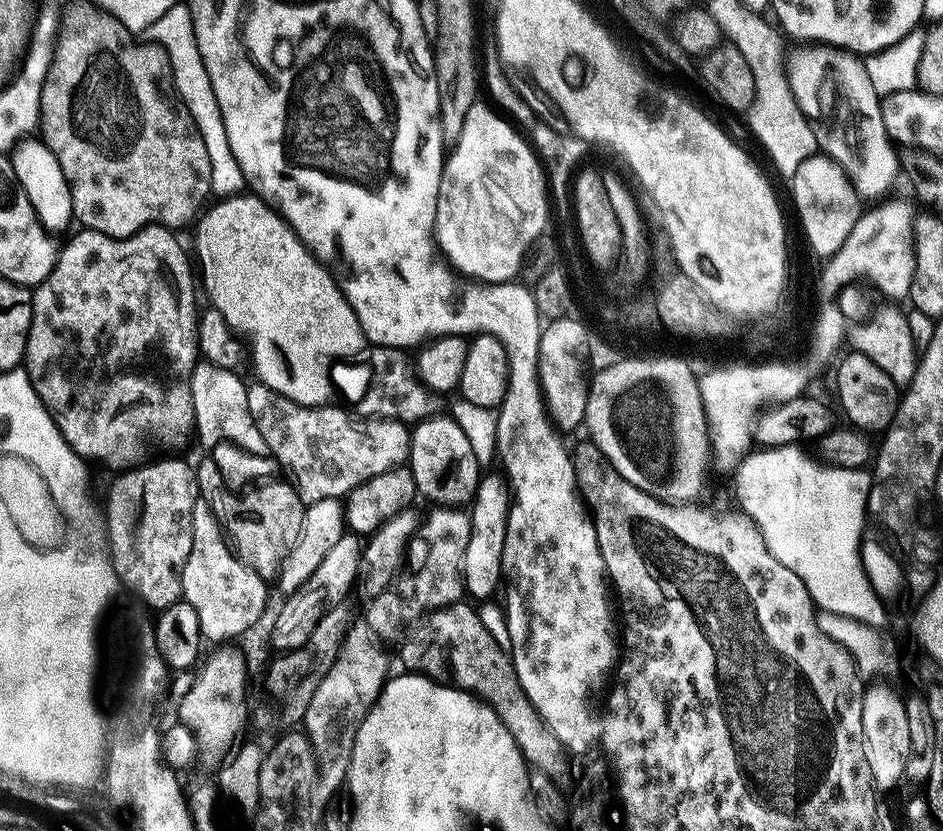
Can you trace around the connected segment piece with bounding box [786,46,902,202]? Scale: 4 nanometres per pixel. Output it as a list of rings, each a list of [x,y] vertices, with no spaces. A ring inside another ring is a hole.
[[[827,46],[803,48],[805,49],[794,53],[792,57],[787,57],[788,81],[802,114],[811,122],[819,151],[829,156],[844,171],[857,197],[864,199],[865,196],[866,199],[872,200],[870,202],[887,197],[896,175],[901,175],[902,160],[900,156],[896,157],[897,145],[889,138],[886,126],[882,122],[882,97],[875,92],[867,78],[865,61],[855,54]]]

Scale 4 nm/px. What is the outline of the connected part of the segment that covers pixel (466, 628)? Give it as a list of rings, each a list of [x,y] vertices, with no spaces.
[[[468,602],[448,604],[445,608],[436,608],[419,617],[407,629],[409,632],[403,633],[404,641],[400,644],[401,662],[408,667],[405,669],[409,673],[425,676],[441,684],[453,684],[491,704],[503,717],[503,727],[510,730],[525,761],[544,770],[553,770],[560,764],[556,751],[561,751],[562,745],[544,725],[543,718],[537,714],[530,698],[526,698],[509,655],[491,637],[490,630],[480,621],[477,609],[472,609],[468,604],[472,605]]]

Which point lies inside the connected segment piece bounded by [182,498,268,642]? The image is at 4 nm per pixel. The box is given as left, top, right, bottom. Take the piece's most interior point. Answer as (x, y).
(229, 597)

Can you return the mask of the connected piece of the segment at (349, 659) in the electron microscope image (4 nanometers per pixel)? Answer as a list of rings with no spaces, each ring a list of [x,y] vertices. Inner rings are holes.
[[[360,618],[349,624],[334,664],[318,683],[309,708],[302,717],[303,731],[316,748],[315,758],[320,763],[320,786],[325,793],[334,791],[339,784],[341,787],[347,781],[358,726],[362,726],[366,714],[376,705],[380,691],[390,679],[388,656],[380,640],[383,640],[381,633],[375,632],[367,620]]]

